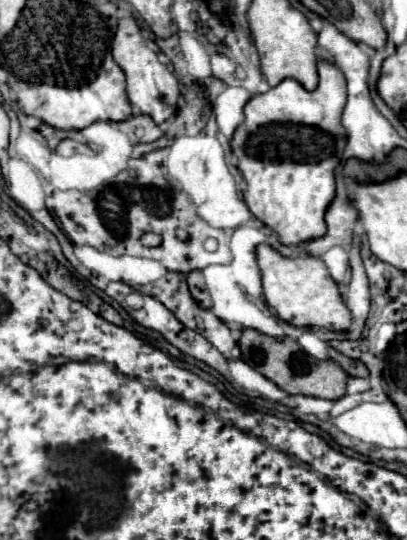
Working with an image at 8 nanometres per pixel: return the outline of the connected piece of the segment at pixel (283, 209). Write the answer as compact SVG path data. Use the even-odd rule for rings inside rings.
M319 61L317 69L318 88L312 92L304 90L300 82L286 78L268 92L252 96L244 106L244 122L236 128L230 140L232 152L238 158L238 168L246 182L244 202L256 218L278 234L282 244L300 244L320 238L320 234L324 234L324 210L328 210L328 202L336 196L334 170L338 168L346 146L346 130L340 122L346 106L346 86L344 74L338 66Z

